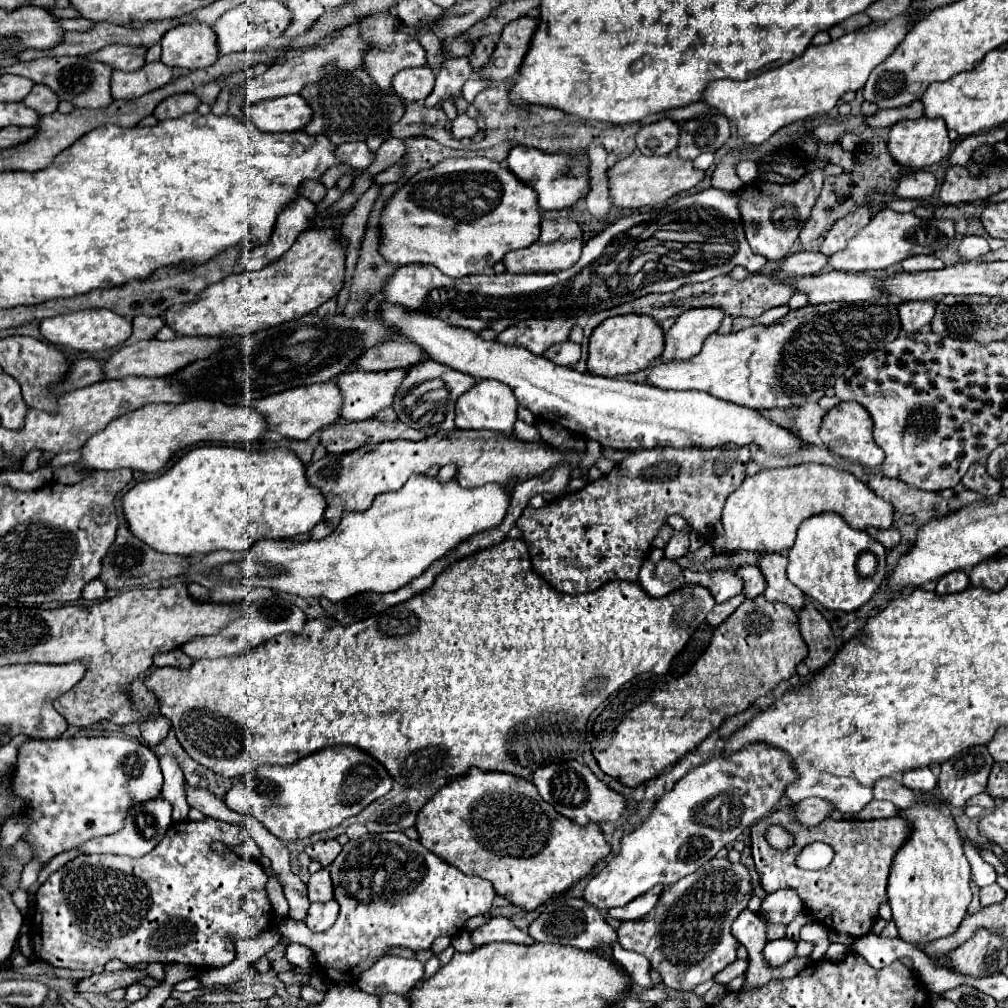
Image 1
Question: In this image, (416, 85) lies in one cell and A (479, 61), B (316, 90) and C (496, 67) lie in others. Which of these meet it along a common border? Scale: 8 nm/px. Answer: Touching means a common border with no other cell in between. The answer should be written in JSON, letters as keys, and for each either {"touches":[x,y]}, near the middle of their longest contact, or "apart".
{"A":"apart","B":{"touches":[398,94]},"C":"apart"}

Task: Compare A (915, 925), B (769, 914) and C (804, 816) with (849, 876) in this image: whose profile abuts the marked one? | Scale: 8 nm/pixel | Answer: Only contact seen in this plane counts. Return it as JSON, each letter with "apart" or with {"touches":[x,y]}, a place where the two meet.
{"A":{"touches":[895,852]},"B":{"touches":[795,891]},"C":{"touches":[805,826]}}

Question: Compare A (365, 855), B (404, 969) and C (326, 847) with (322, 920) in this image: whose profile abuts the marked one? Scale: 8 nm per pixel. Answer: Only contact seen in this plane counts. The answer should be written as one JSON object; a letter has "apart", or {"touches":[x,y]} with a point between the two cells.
{"A":{"touches":[324,929]},"B":"apart","C":"apart"}

